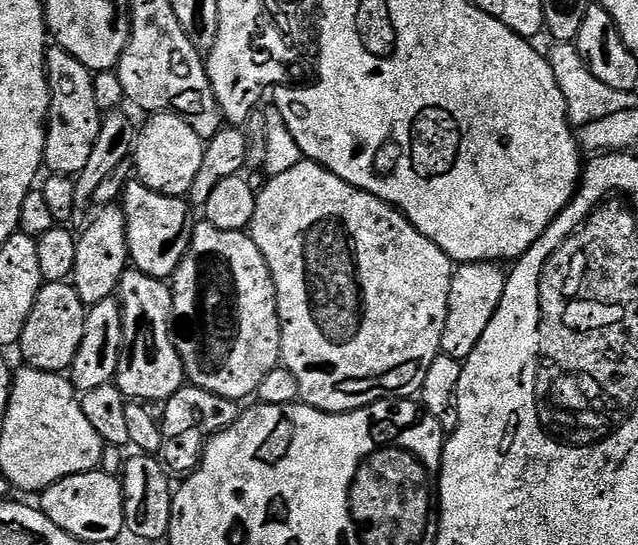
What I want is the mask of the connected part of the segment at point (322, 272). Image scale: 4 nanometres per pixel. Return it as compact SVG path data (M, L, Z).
M302 160L289 169L289 172L268 177L265 182L267 183L264 184L263 190L261 186L255 200L249 233L257 248L261 248L261 256L265 256L271 269L279 309L283 349L281 362L289 372L293 372L293 376L297 376L300 399L306 405L323 410L327 414L345 414L348 410L359 410L363 406L371 406L374 402L382 402L392 396L398 396L403 400L414 399L423 389L429 364L433 364L435 357L441 353L439 345L445 332L445 316L449 312L449 288L453 273L451 258L444 250L437 248L433 240L429 240L419 231L403 211L395 209L369 192L349 185L315 162Z

